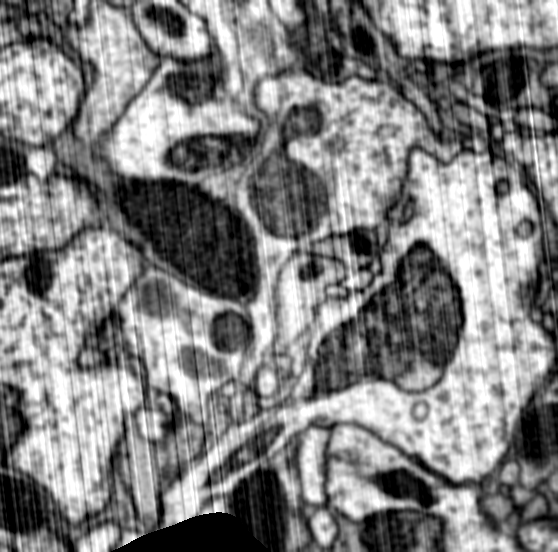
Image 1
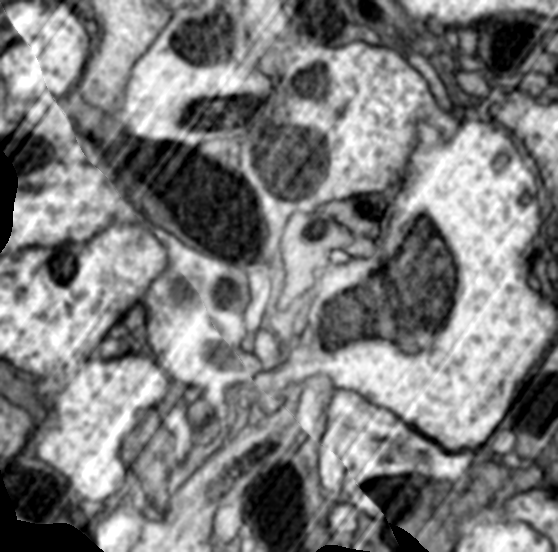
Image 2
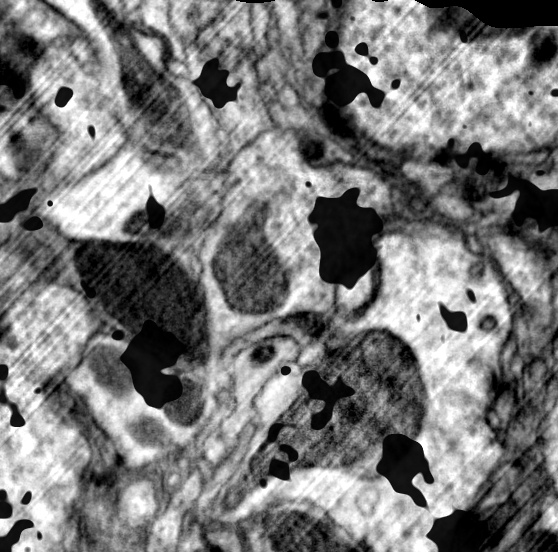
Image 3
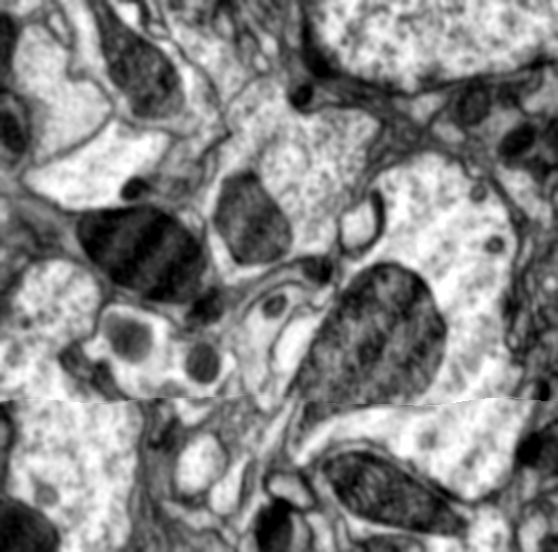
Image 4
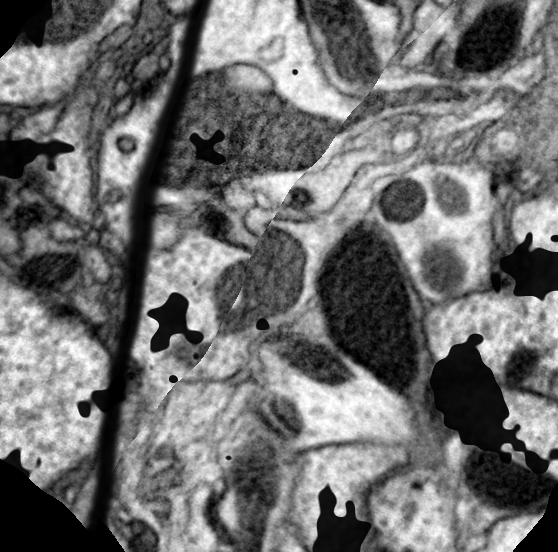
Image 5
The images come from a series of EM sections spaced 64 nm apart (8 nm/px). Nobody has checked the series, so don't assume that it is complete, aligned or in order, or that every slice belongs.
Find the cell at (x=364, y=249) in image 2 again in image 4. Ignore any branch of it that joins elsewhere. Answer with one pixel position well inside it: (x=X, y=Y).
(x=322, y=295)

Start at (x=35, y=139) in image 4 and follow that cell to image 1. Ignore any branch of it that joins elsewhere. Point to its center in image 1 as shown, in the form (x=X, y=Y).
(x=122, y=61)

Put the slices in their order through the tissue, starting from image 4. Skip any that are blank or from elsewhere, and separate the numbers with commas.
4, 3, 5, 1, 2

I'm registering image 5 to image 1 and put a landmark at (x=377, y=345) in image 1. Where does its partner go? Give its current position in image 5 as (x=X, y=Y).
(x=263, y=130)

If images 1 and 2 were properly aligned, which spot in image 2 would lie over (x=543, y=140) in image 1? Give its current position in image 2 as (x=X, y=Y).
(x=546, y=109)

